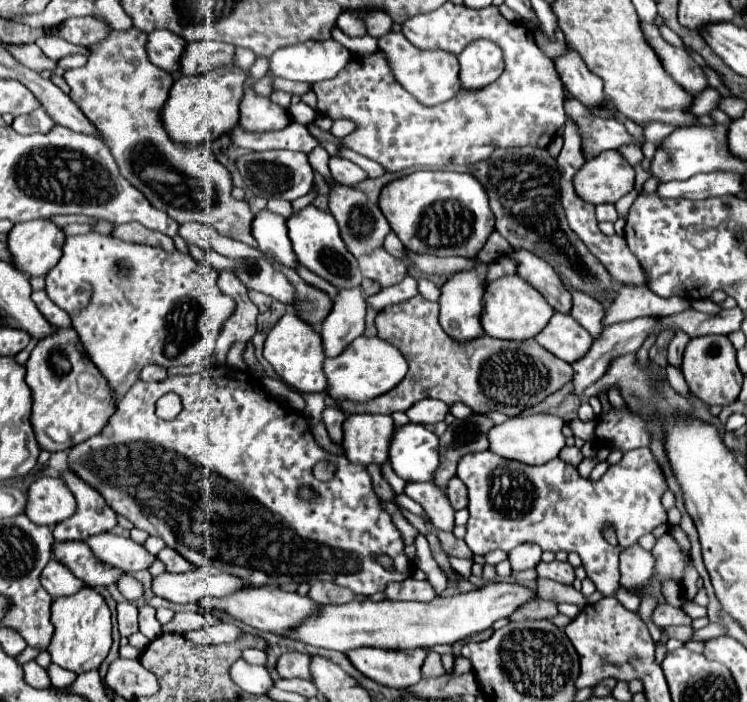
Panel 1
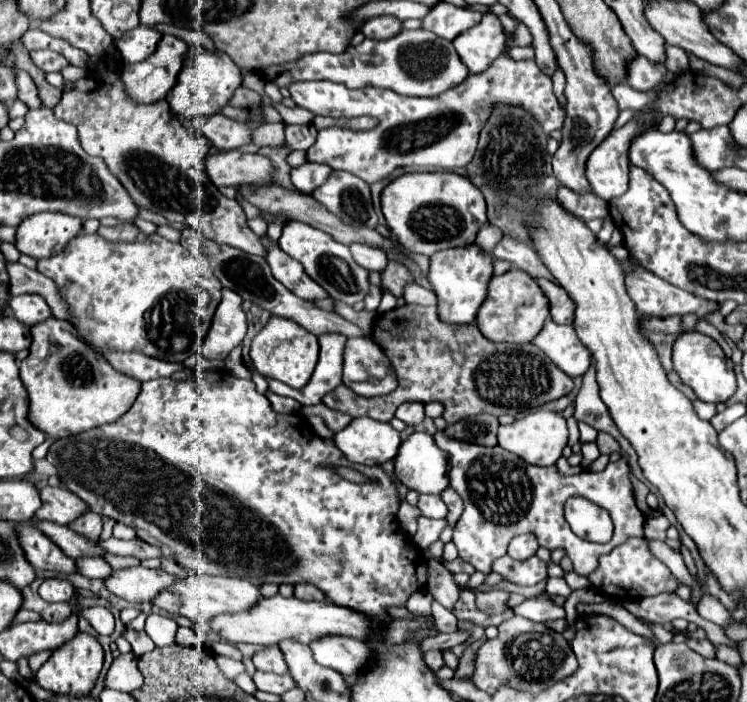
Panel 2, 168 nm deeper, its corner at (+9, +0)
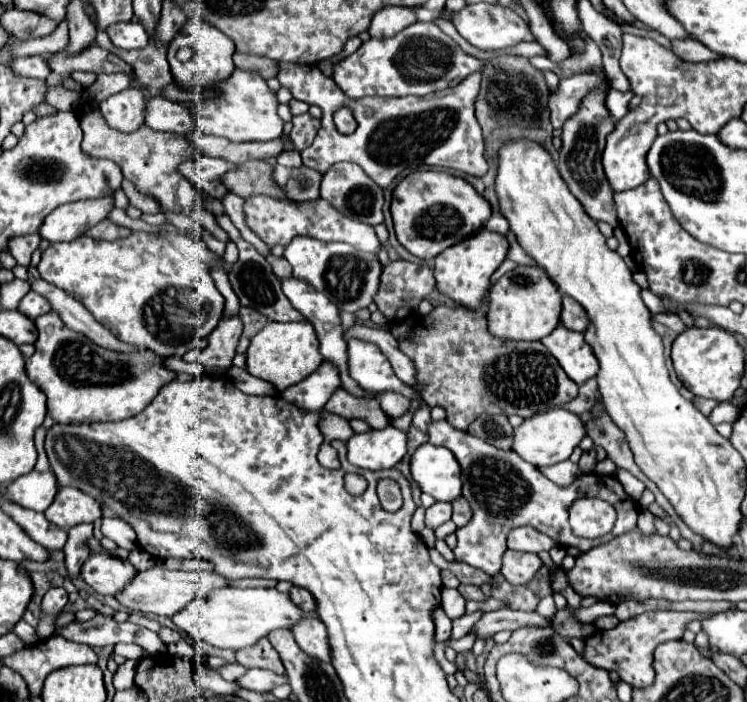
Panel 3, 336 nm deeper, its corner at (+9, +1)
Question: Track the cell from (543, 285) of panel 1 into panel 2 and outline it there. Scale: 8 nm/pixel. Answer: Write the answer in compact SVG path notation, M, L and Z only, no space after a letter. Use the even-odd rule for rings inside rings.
M537 280L537 284L541 286L541 290L545 292L545 296L549 298L551 302L551 318L557 322L557 324L573 324L575 320L575 302L567 296L567 292L549 282L549 280Z

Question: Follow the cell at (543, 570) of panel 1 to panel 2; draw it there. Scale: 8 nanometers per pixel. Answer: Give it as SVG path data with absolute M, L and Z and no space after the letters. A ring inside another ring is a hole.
M503 556L493 564L493 572L501 574L507 582L513 582L517 586L535 586L537 582L547 578L547 564L537 556L525 562L517 562L509 556Z

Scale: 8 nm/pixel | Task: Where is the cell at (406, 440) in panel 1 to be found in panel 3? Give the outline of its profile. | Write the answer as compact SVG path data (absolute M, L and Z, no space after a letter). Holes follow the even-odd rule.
M421 443L411 455L411 477L435 501L453 501L461 495L461 469L449 449Z

